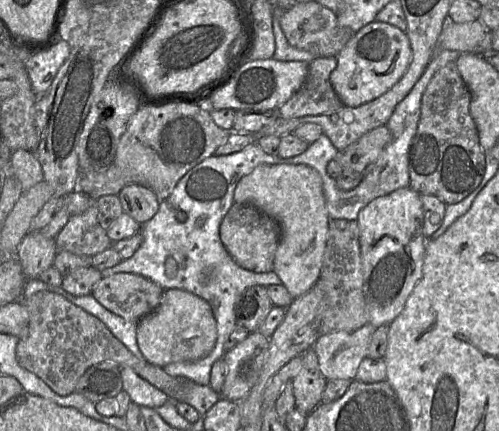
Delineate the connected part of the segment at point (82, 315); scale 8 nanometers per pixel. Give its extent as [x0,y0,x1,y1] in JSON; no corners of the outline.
[17,291,191,399]

